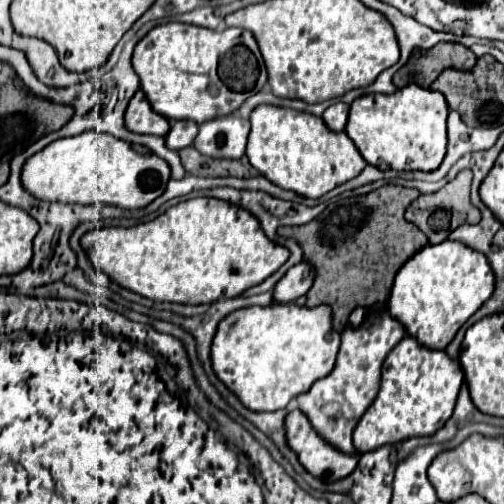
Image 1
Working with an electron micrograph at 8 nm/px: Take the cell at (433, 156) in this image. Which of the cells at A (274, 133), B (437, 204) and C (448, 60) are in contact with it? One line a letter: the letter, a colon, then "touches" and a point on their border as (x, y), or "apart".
A: touches (356, 147)
B: apart
C: touches (414, 83)

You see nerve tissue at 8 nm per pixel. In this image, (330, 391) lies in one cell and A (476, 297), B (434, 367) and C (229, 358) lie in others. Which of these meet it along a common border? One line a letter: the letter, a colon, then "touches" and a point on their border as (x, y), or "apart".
A: touches (396, 320)
B: touches (374, 398)
C: touches (327, 373)

